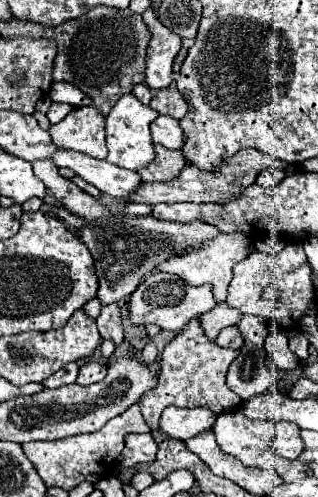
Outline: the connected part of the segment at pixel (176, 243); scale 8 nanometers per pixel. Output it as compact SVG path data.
M52 207L52 211L72 229L76 229L80 241L88 247L88 251L94 255L94 269L98 277L98 299L106 303L116 303L124 297L128 297L134 287L138 287L140 279L148 275L150 271L158 269L158 263L164 263L166 259L174 255L186 253L188 247L200 247L200 243L216 239L220 233L216 227L208 223L174 223L174 221L160 221L152 215L146 217L132 217L132 215L110 215L110 219L100 219L98 223L90 223L86 227L84 219L78 219L78 215L70 215L64 207Z

